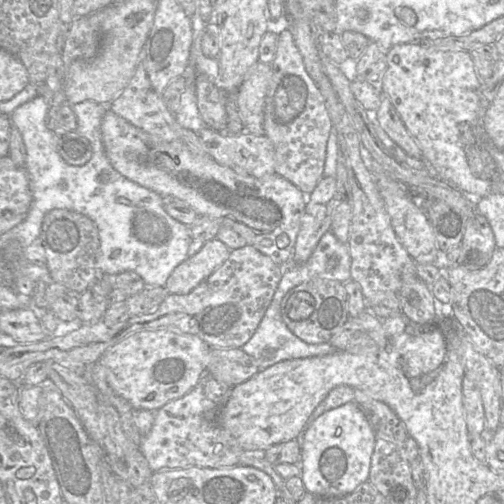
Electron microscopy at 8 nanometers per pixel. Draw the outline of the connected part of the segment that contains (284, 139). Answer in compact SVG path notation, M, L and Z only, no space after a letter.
M290 30L279 34L272 77L265 101L264 132L275 152L275 173L303 193L311 193L323 177L327 142L332 129L325 100L308 74Z

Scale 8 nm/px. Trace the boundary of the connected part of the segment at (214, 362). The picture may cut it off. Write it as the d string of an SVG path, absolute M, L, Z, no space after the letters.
M210 347L206 372L217 381L234 387L258 373L259 367L241 348Z

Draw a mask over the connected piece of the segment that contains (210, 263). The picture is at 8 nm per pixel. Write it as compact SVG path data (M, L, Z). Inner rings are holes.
M216 238L204 242L196 254L172 271L164 287L169 294L188 294L225 262L230 251Z

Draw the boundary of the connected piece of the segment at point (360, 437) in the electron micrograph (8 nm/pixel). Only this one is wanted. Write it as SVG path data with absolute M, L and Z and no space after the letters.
M348 402L324 412L307 425L297 440L300 445L300 477L307 492L322 497L342 497L354 492L368 481L376 434L356 402Z

